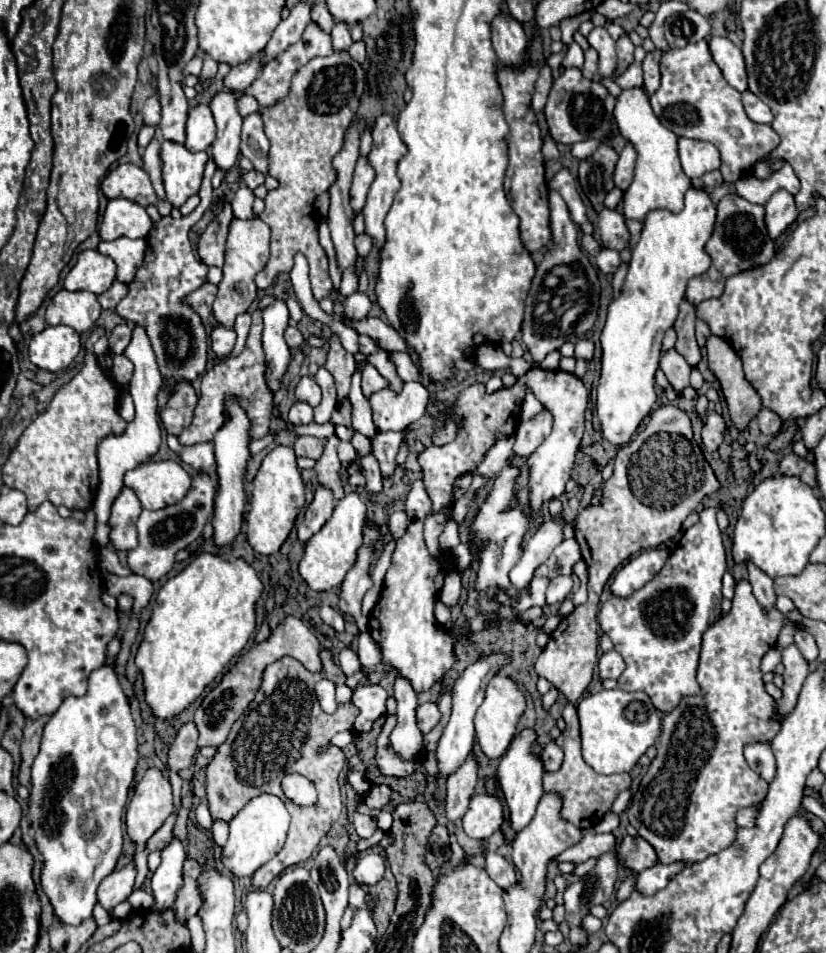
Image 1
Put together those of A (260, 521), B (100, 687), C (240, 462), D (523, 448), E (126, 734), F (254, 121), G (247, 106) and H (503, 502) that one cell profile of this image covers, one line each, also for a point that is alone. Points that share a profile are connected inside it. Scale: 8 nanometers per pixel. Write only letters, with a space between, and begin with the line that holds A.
A
B E
C
D
F
G
H

